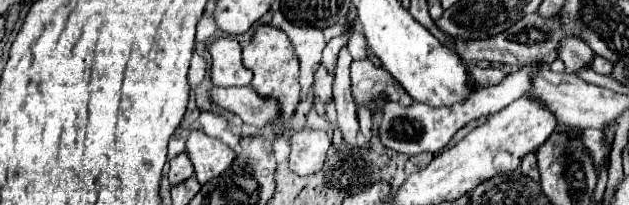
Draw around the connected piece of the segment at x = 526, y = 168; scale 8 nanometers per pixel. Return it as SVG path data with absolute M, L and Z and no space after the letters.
M527 153L525 159L521 161L521 171L529 177L533 177L535 181L539 181L539 173L537 173L537 155L535 153Z

